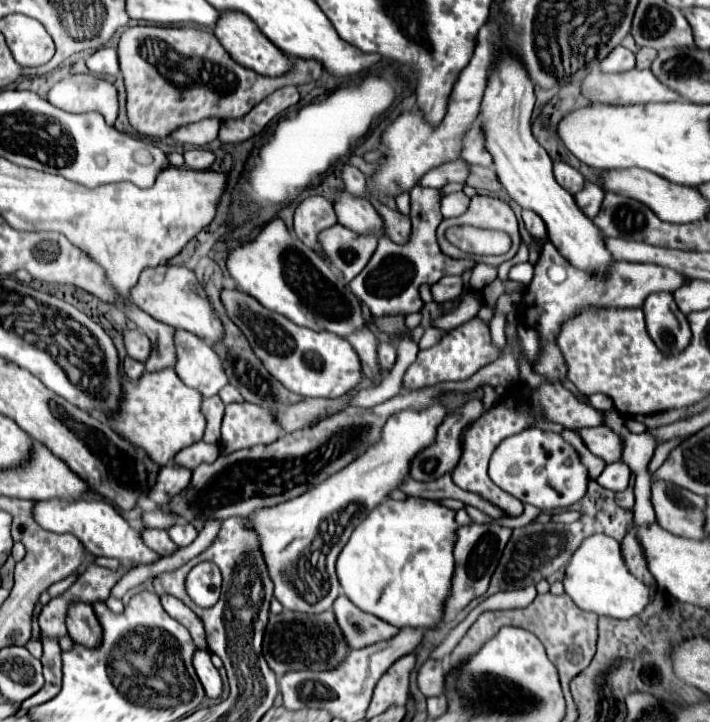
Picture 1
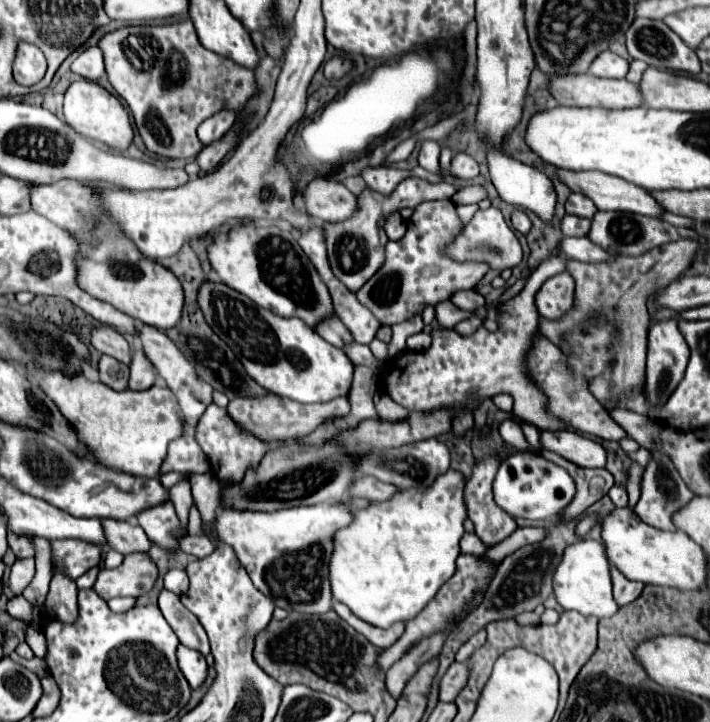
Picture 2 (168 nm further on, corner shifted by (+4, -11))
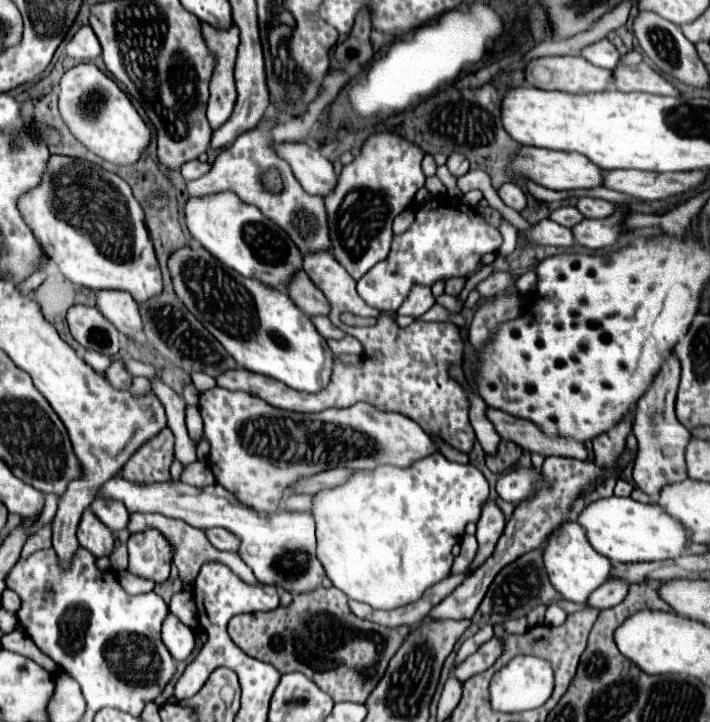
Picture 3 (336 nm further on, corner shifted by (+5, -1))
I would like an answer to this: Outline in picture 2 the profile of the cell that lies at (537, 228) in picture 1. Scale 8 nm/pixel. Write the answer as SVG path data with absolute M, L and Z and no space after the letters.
M514 209L514 211L512 211L510 221L512 221L512 227L514 227L516 231L524 233L524 235L526 235L526 233L530 231L530 227L532 227L532 223L530 223L530 219L528 219L526 211L522 211L522 209Z

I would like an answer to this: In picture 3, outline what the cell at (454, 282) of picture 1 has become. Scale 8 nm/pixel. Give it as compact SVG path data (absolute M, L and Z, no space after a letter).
M495 271L487 279L477 283L475 289L481 297L495 297L495 295L503 293L509 285L511 285L511 275L505 273L505 271Z

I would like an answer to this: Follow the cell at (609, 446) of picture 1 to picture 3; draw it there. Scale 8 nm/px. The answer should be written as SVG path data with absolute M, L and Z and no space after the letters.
M491 407L487 409L487 417L493 421L497 433L503 439L511 439L523 449L541 453L545 457L563 455L573 459L587 459L589 455L583 441L573 441L569 437L549 437L549 433L545 433L541 427L537 427L529 419L519 419Z

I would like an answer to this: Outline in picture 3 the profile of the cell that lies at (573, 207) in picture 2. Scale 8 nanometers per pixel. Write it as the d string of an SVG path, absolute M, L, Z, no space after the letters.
M579 197L577 199L577 209L591 219L599 219L599 217L609 217L613 213L613 203L597 199L597 197Z

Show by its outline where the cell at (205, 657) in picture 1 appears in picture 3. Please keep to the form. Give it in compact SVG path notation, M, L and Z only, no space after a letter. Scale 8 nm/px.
M169 613L163 623L163 643L177 661L187 661L195 649L195 635L185 623Z

